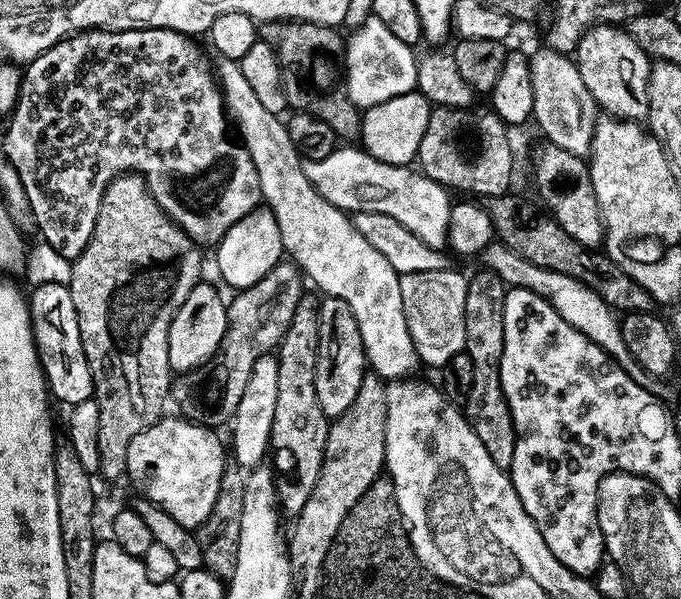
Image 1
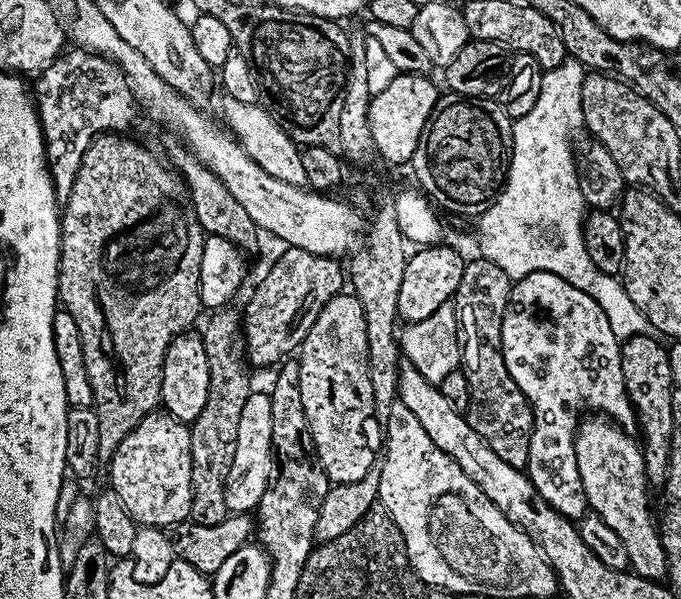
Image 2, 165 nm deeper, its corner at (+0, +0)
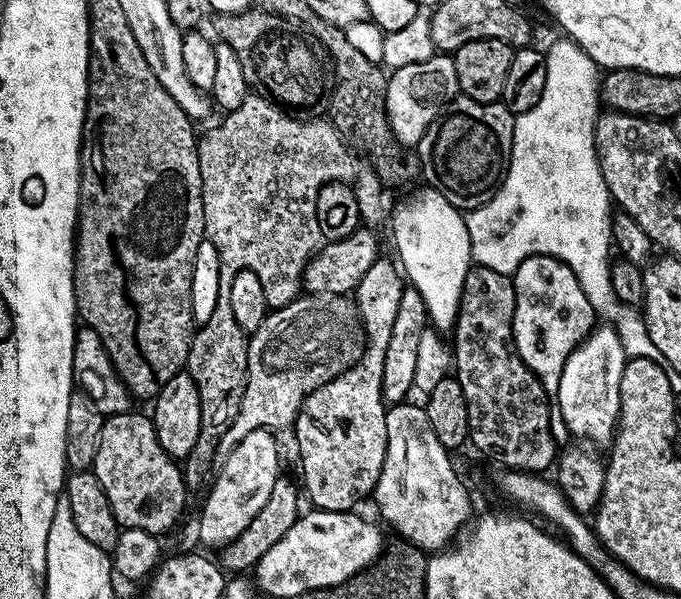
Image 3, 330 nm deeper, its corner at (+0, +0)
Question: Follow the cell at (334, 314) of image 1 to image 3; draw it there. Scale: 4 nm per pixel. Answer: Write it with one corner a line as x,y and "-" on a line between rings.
377,258
374,266
366,270
354,293
356,312
360,315
360,327
364,330
364,353
353,368
348,368
338,378
326,382
311,392
304,400
304,407
296,415
294,433
296,448
300,451
300,468
304,471
302,488
312,499
311,507
322,512
350,512
359,500
364,500
376,491
376,483
384,469
386,458
386,405
382,394
382,370
386,362
386,346
390,346
390,333
394,331
394,318
406,287
405,277
395,263

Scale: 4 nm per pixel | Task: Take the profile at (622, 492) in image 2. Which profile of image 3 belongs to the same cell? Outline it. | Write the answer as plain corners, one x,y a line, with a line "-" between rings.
596,326
588,337
566,358
564,369
558,382
558,390
554,393
554,404
562,410
564,426
573,437
585,436
593,445
611,445
613,436
620,422
620,387
622,386
622,370
626,357
622,350
622,342
618,342
618,334
611,326

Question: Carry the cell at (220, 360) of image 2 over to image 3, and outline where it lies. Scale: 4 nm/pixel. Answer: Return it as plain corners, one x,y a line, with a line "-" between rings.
250,94
242,102
242,106
238,106
238,110
227,113
223,117
225,120
213,132
208,132
205,136
203,133
198,140
204,234
218,250
219,282
218,301
214,306
214,313
210,314
210,318
203,326
195,329
192,345
188,348
186,370
198,386
202,410
198,442
194,442
194,450
190,450
190,454
182,461
184,486
189,493
198,491
200,487
203,489
206,481
213,475
214,465
220,452
222,434
226,434
226,430
234,422
240,399
246,390
248,338
232,313
232,305
230,305
232,281
242,270
253,271
262,282
269,309
286,306
301,295
304,268
322,244
316,213
318,190
322,190
322,186
330,182
355,181
358,171
358,163
356,164
355,158
352,157
353,149
346,143
345,137
341,135
335,124
327,119
324,119
325,121
308,120
312,118
295,120
283,111
288,113
269,97

